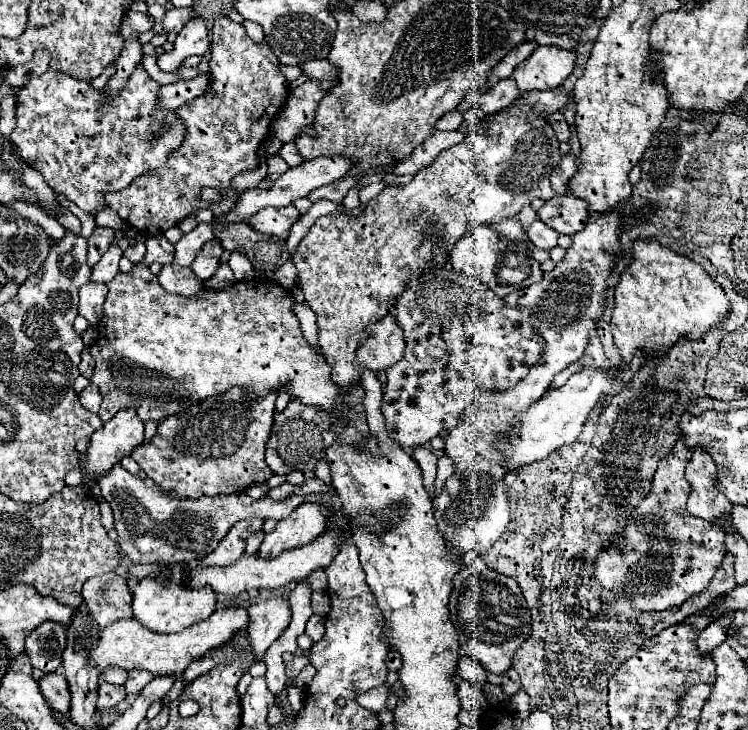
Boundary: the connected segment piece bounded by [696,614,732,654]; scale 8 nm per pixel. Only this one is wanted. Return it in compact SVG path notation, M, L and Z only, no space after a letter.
M726 614L726 616L720 616L708 624L708 628L700 634L700 638L696 642L700 654L710 654L718 644L722 644L726 640L730 622L732 622L732 614Z

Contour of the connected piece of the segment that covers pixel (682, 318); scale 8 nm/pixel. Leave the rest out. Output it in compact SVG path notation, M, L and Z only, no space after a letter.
M634 240L632 254L634 256L630 266L622 272L614 288L614 314L610 320L614 342L620 348L624 362L630 362L638 348L644 348L648 354L662 354L682 336L700 338L710 326L714 326L728 314L730 302L724 296L724 290L692 258L670 248L662 248L658 240Z

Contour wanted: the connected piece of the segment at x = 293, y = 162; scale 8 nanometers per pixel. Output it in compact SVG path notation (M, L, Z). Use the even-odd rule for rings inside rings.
M294 142L284 144L284 146L280 148L280 152L278 152L278 154L288 162L288 166L298 166L298 164L302 162L302 156L298 154L298 150L296 150L296 144L294 144Z

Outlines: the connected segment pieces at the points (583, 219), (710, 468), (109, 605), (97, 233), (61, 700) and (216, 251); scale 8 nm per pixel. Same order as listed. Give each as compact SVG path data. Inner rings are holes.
M558 194L538 210L538 218L560 234L580 232L586 226L588 216L590 214L588 214L586 202L570 194L562 194L562 196Z
M696 446L692 448L692 458L690 462L686 464L686 480L690 482L690 496L688 496L688 504L686 504L686 510L692 514L692 516L698 516L698 518L704 518L704 520L716 520L722 512L730 512L732 504L730 500L726 500L724 494L720 494L714 486L712 486L712 480L716 478L716 464L714 460L708 456L708 452L702 448L702 446Z
M116 572L90 578L84 584L82 598L92 610L100 628L106 628L106 624L112 624L114 620L132 616L130 588L126 580ZM102 588L106 588L106 592L102 592Z
M100 226L94 228L92 236L88 238L88 264L90 266L100 262L102 254L110 248L112 240L114 240L114 230L112 228L100 228Z
M52 672L52 674L42 674L42 678L38 680L40 690L44 694L44 698L50 702L50 706L56 712L66 714L70 708L70 692L68 692L68 682L60 672Z
M206 244L200 254L196 256L196 260L192 262L192 270L196 274L196 278L200 278L202 282L212 278L218 264L220 264L220 254L222 254L222 246L220 244Z

